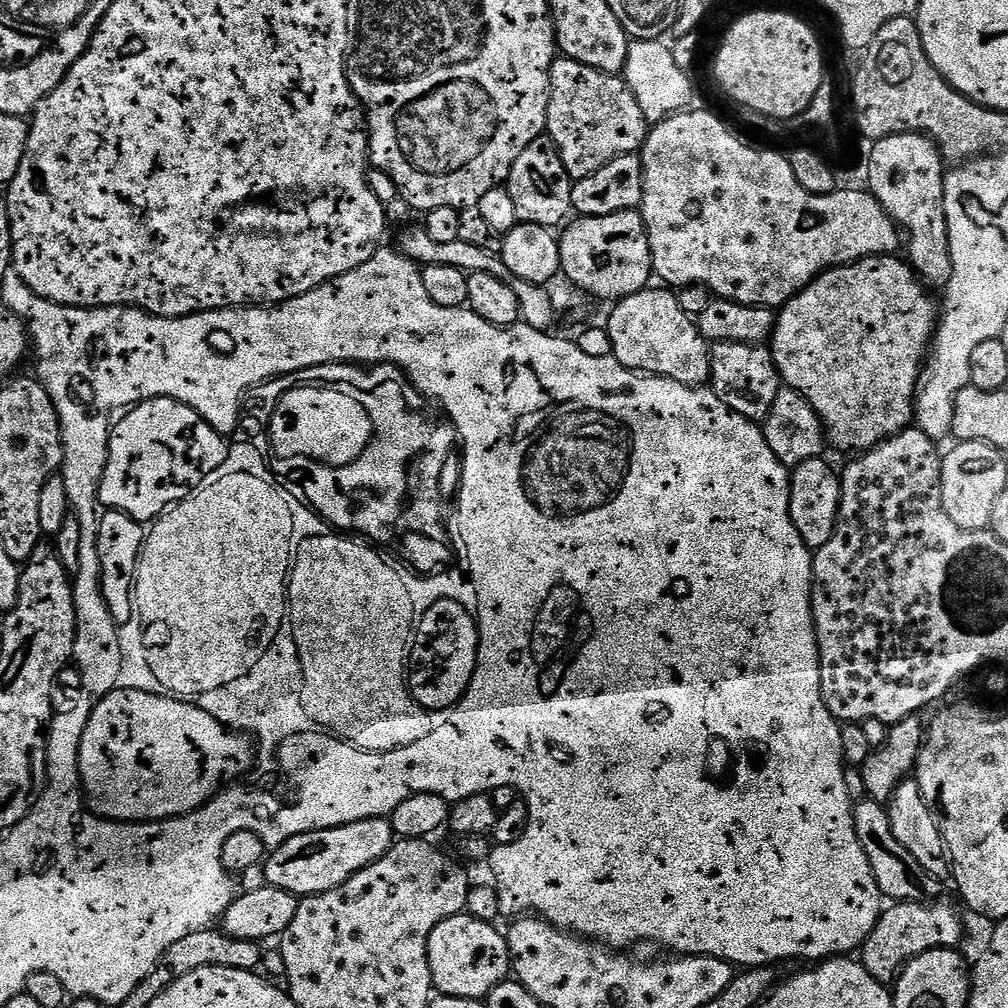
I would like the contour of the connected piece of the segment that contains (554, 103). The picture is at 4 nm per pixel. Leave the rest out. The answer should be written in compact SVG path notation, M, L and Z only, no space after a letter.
M558 58L552 63L550 70L550 106L548 107L547 136L558 146L562 162L566 170L572 175L573 181L586 178L594 174L594 170L602 170L606 162L619 156L631 156L639 153L648 141L650 125L638 106L638 98L624 81L623 75L611 76L605 72L594 70L577 60Z

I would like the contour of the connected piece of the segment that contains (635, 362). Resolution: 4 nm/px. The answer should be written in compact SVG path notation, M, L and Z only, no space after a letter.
M649 286L643 292L615 301L606 327L612 343L612 355L623 368L649 376L665 376L691 388L707 385L712 379L709 341L696 327L695 319L680 305L675 291Z

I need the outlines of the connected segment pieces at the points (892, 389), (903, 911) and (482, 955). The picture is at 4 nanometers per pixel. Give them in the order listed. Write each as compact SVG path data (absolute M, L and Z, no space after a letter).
M885 254L882 256L867 256L865 260L856 260L853 264L843 264L841 268L830 268L820 276L812 280L800 293L790 302L786 302L784 307L779 309L776 317L776 328L772 332L770 347L772 357L776 363L776 369L780 372L780 379L787 387L798 390L806 402L820 416L824 424L826 440L829 445L841 448L848 454L859 454L867 452L869 448L876 447L889 440L891 436L896 436L909 427L914 420L914 405L918 400L918 385L922 380L922 369L926 364L926 357L930 352L930 345L934 340L934 333L938 323L938 304L931 300L929 289L923 280L917 276L912 265L899 260L899 255Z
M905 900L889 903L881 911L876 929L869 934L864 947L858 952L860 963L879 984L891 985L903 972L905 964L909 964L915 956L961 947L959 944L964 936L964 924L960 921L959 914L948 904L936 903L940 902L919 904L913 900Z
M467 914L451 916L434 926L428 939L428 961L432 987L440 996L483 1001L498 985L509 979L512 959L508 953L508 942L505 933L496 927L495 923L475 920Z

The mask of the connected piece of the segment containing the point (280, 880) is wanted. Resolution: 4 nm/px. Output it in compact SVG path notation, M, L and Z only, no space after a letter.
M375 816L369 820L350 822L326 830L314 830L290 838L275 848L265 859L262 873L269 885L281 888L297 898L317 896L342 886L354 874L366 866L378 862L394 843L391 819Z

